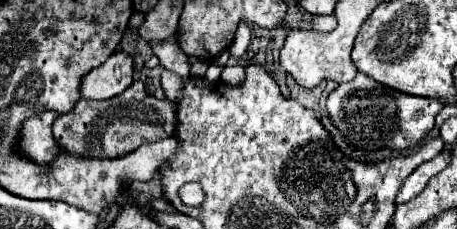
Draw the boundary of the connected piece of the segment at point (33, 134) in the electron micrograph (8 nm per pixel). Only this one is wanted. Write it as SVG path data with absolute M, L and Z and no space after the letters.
M42 112L24 122L20 146L30 160L38 164L48 164L52 158L58 156L60 146L52 136L52 122L56 118L58 114L54 112Z

